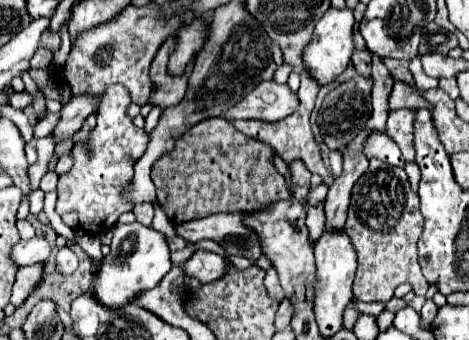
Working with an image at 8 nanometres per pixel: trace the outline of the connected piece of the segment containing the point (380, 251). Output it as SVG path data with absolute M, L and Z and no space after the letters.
M373 158L369 170L353 186L349 218L345 224L345 232L359 256L353 296L361 302L387 302L393 296L393 290L403 282L409 282L415 294L425 296L429 282L423 278L417 262L417 240L421 230L423 216L419 212L419 198L411 190L405 170Z

